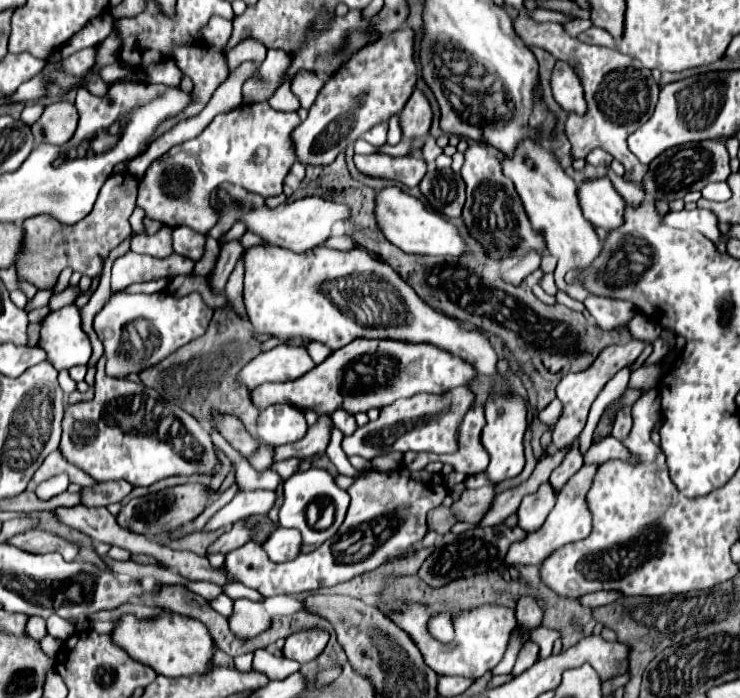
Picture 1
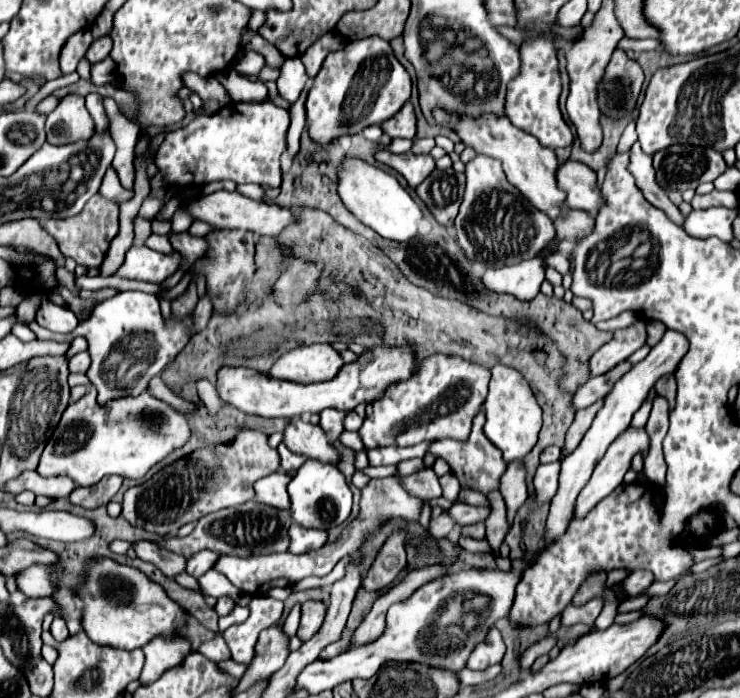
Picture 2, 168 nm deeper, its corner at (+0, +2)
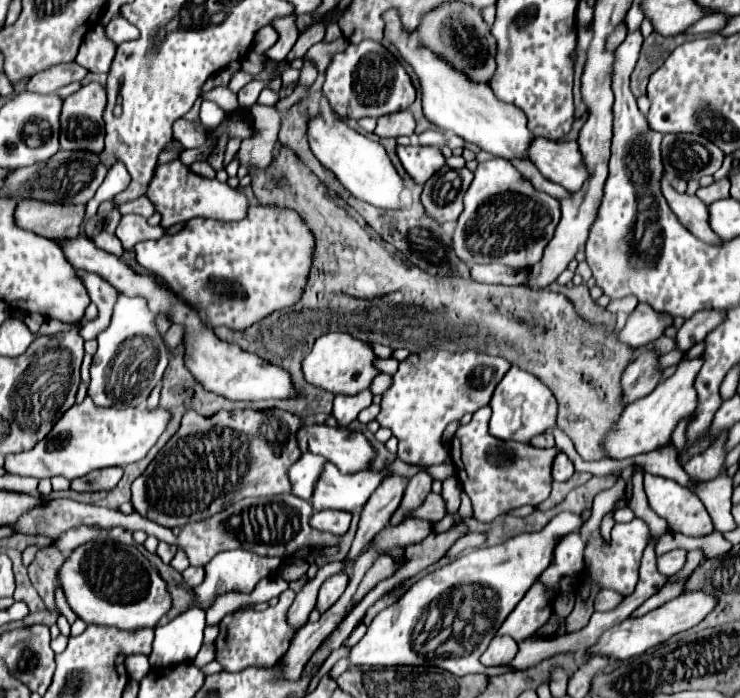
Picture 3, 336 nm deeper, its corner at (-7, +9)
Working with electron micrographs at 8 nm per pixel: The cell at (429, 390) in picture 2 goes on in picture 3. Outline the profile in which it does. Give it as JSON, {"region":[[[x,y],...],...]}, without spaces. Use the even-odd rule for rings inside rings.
{"region":[[[424,350],[418,354],[410,354],[400,362],[398,372],[392,376],[390,388],[382,394],[378,424],[382,428],[392,430],[398,438],[398,458],[408,464],[442,464],[448,458],[448,450],[442,446],[440,438],[444,428],[460,420],[464,414],[474,414],[482,406],[488,406],[496,384],[508,372],[510,364],[500,356],[490,356],[482,352],[448,352],[448,350]]]}

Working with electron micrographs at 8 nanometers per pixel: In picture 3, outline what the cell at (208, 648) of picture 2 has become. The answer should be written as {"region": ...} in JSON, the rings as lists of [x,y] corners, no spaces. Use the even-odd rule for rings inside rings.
{"region":[[[204,644],[202,650],[198,652],[194,664],[198,664],[198,666],[206,666],[206,664],[212,662],[214,658],[216,658],[216,644]]]}

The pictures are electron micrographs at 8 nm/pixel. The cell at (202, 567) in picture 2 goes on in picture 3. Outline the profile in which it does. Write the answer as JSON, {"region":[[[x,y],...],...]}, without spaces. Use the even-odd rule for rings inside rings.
{"region":[[[188,566],[188,568],[182,572],[182,576],[184,576],[184,582],[186,582],[188,586],[196,588],[196,586],[198,586],[198,584],[202,584],[202,580],[204,580],[204,568]]]}

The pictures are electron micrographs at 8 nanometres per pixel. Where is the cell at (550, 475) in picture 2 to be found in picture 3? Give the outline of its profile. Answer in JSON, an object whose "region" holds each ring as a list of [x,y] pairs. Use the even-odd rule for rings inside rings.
{"region":[[[558,454],[556,458],[554,458],[554,464],[552,464],[552,480],[568,480],[570,476],[574,474],[574,466],[572,466],[572,462],[566,458],[566,454]]]}

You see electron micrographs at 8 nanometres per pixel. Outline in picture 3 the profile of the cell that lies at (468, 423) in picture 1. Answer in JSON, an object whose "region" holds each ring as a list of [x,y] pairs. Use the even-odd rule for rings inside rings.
{"region":[[[490,406],[480,408],[470,424],[460,426],[450,442],[450,458],[454,462],[456,474],[462,478],[462,488],[472,500],[474,518],[478,522],[492,522],[496,516],[506,514],[518,506],[538,506],[550,496],[550,466],[558,448],[540,450],[532,444],[504,442],[488,432]]]}

